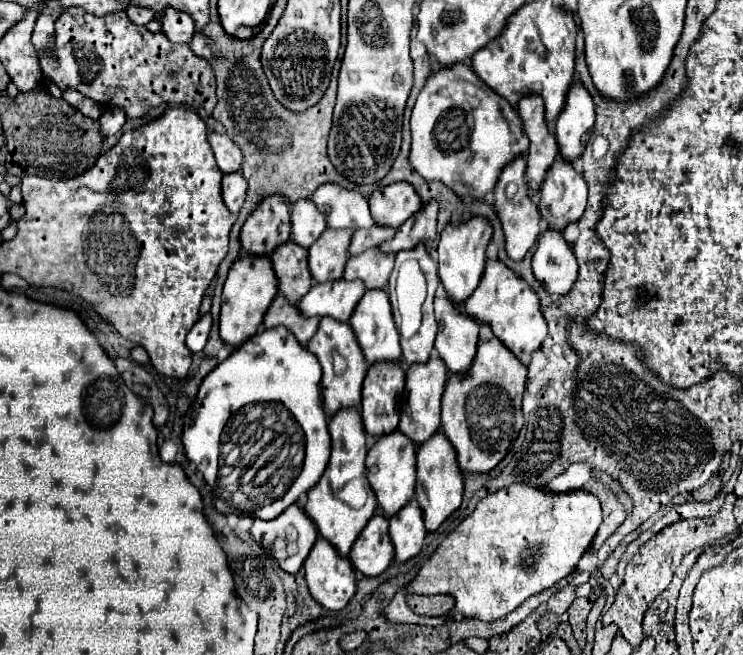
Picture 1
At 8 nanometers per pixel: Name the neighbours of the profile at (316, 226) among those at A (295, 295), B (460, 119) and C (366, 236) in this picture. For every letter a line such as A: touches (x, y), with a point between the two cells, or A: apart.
A: touches (297, 244)
B: apart
C: apart

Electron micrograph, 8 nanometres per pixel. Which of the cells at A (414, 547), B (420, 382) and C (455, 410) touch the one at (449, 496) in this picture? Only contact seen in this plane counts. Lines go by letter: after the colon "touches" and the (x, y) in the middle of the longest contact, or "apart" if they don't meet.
A: touches (421, 513)
B: touches (429, 438)
C: touches (454, 452)

